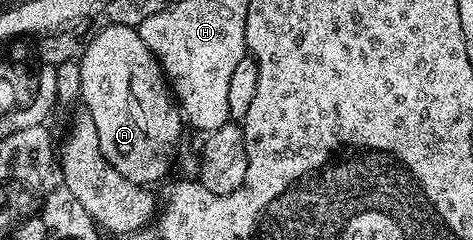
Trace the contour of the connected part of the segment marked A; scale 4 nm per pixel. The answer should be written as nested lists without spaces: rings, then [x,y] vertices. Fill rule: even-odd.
[[[104,25],[105,28],[96,36],[95,39],[86,43],[85,49],[81,55],[81,102],[85,109],[89,112],[89,116],[93,116],[93,124],[97,124],[97,140],[101,144],[103,155],[109,164],[113,164],[113,168],[117,168],[117,172],[121,172],[121,176],[125,176],[129,180],[140,184],[152,184],[151,182],[159,182],[171,170],[171,161],[175,158],[175,149],[179,146],[179,141],[183,138],[183,130],[185,131],[185,119],[173,97],[172,91],[169,89],[169,83],[163,76],[163,69],[159,66],[159,61],[153,56],[153,52],[149,52],[149,48],[145,44],[145,40],[141,40],[138,29],[133,26],[113,26]]]

